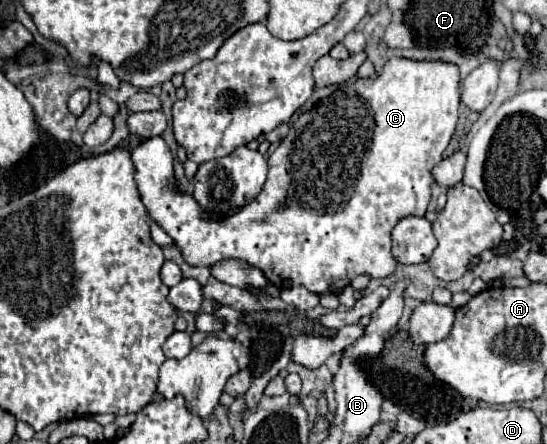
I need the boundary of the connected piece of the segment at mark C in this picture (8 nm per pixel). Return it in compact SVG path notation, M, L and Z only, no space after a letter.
M391 58L381 76L347 82L301 114L287 138L269 156L269 174L259 196L229 216L207 216L191 194L177 188L173 156L161 136L135 146L131 158L135 164L135 182L149 218L173 238L175 248L179 248L187 264L209 268L223 260L239 260L251 268L259 268L277 288L305 286L319 296L339 294L359 274L383 278L395 270L391 230L405 216L425 216L431 200L431 172L443 160L443 152L457 126L457 116L457 66Z

